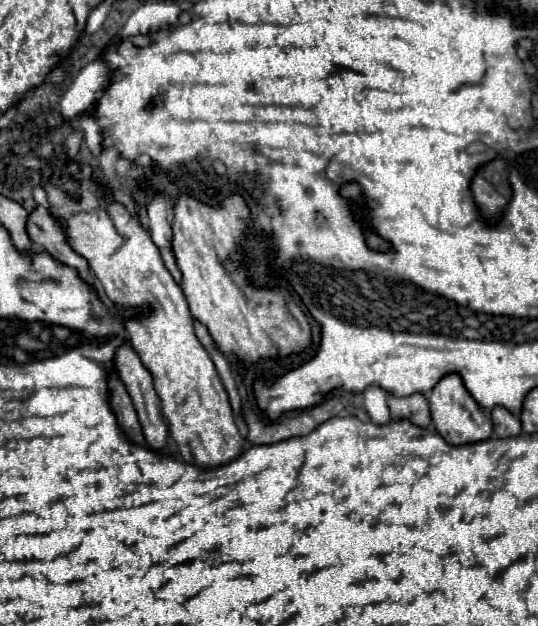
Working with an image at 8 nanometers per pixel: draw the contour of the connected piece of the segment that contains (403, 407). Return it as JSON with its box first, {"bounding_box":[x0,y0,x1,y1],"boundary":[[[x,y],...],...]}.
{"bounding_box":[387,394,431,426],"boundary":[[[387,394],[387,404],[393,418],[409,418],[411,422],[417,422],[417,426],[429,426],[431,414],[429,414],[429,402],[423,394],[411,394],[405,398],[397,398],[393,394]]]}

